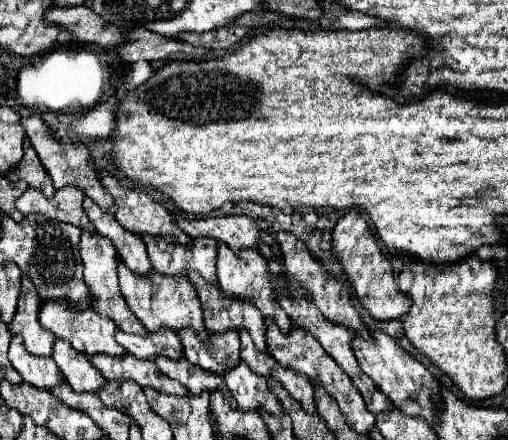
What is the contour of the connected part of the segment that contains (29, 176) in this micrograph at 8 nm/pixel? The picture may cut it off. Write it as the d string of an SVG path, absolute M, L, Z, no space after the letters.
M28 139L24 141L24 159L20 161L20 165L16 169L16 177L26 181L30 187L40 189L46 197L54 197L54 193L56 193L56 189L52 187L50 175L42 167L42 163L40 163L40 159Z

